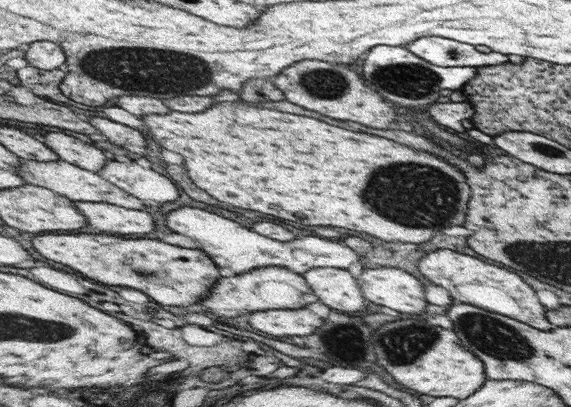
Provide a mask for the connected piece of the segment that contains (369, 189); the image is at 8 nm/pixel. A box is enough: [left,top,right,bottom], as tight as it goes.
[143,101,472,243]

